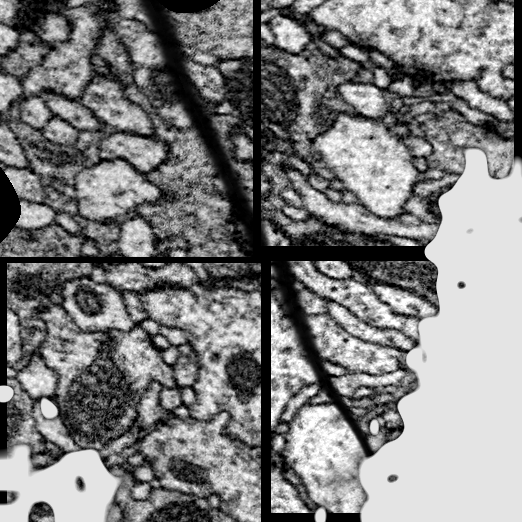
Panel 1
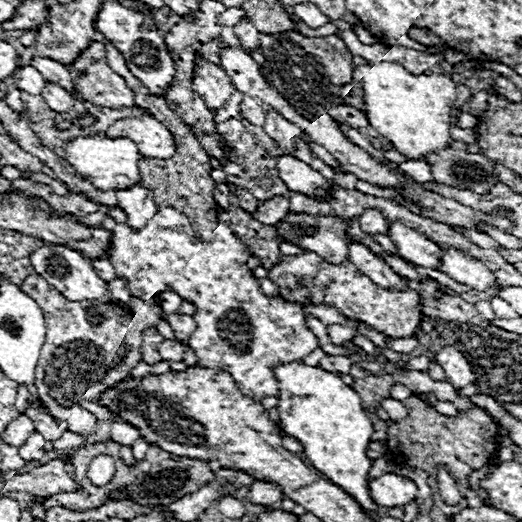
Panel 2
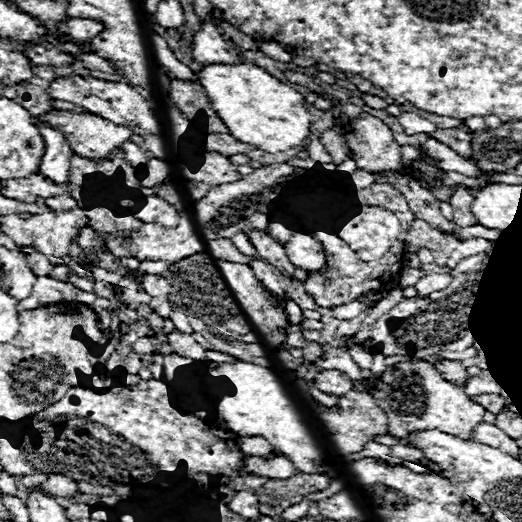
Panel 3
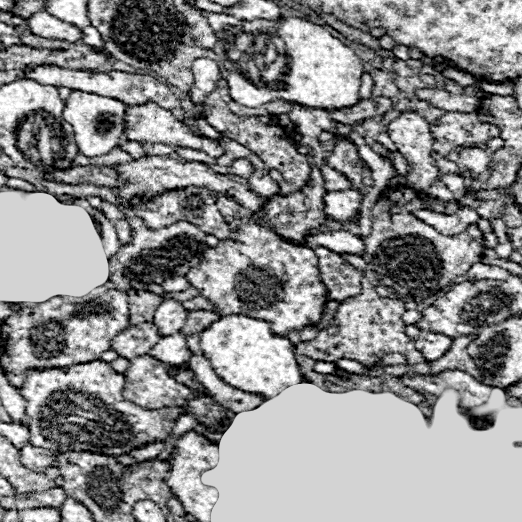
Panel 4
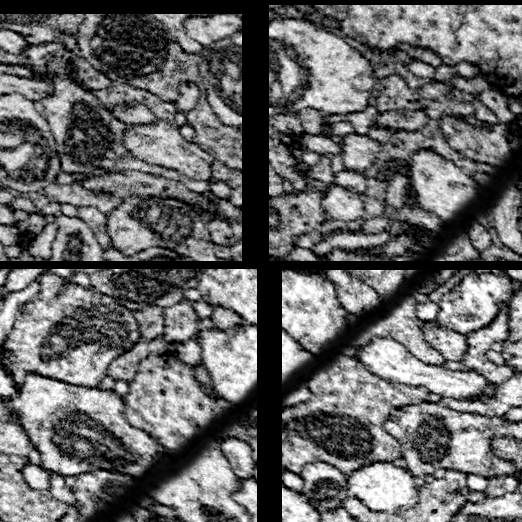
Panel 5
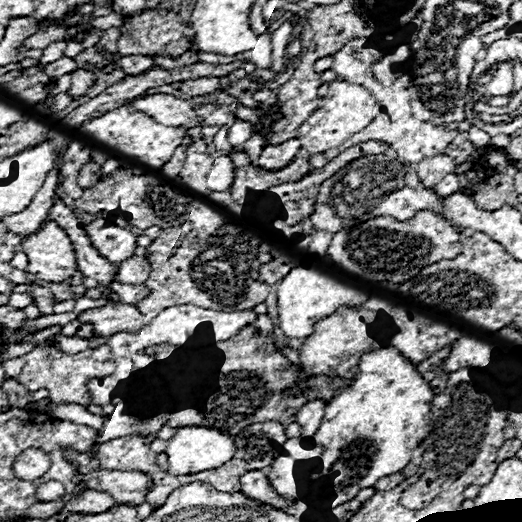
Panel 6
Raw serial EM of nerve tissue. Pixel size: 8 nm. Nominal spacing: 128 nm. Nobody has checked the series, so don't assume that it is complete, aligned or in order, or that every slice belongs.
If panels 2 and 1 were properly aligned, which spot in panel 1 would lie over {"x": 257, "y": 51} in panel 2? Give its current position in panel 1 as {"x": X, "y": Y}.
{"x": 217, "y": 81}

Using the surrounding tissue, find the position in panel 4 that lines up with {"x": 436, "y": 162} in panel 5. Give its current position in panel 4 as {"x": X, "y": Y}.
{"x": 410, "y": 139}

